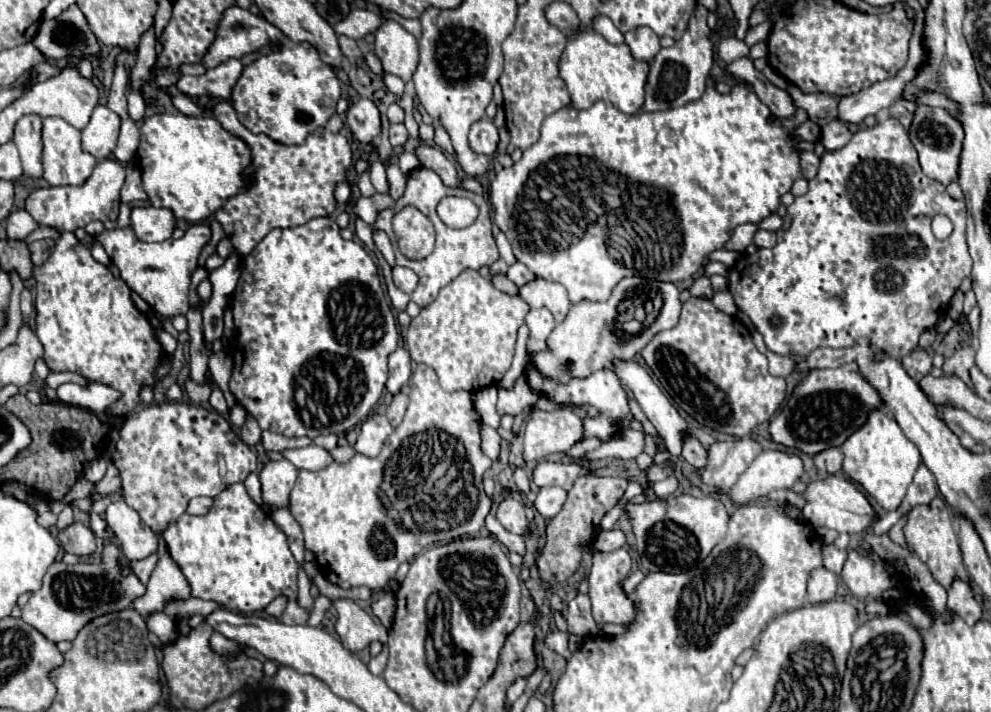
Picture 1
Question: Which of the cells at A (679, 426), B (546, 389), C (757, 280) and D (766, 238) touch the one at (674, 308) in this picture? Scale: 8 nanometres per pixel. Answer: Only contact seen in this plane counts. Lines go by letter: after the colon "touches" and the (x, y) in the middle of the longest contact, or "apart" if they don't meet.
A: touches (621, 359)
B: touches (569, 379)
C: apart
D: apart

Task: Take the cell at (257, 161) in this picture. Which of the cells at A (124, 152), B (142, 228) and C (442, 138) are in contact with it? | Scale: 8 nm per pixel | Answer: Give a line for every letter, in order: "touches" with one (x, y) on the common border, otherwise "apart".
A: apart
B: apart
C: apart

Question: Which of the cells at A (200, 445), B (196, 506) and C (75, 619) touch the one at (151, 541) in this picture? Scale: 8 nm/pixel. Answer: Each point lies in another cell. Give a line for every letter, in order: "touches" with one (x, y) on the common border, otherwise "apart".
A: touches (140, 517)
B: apart
C: touches (120, 551)

